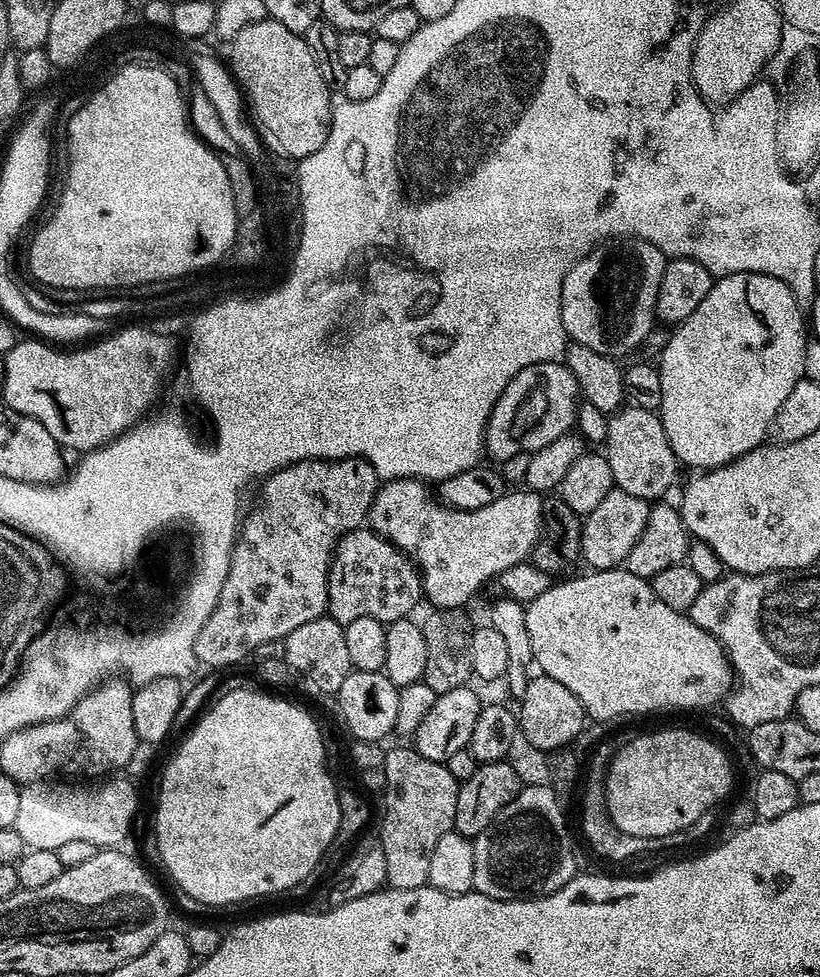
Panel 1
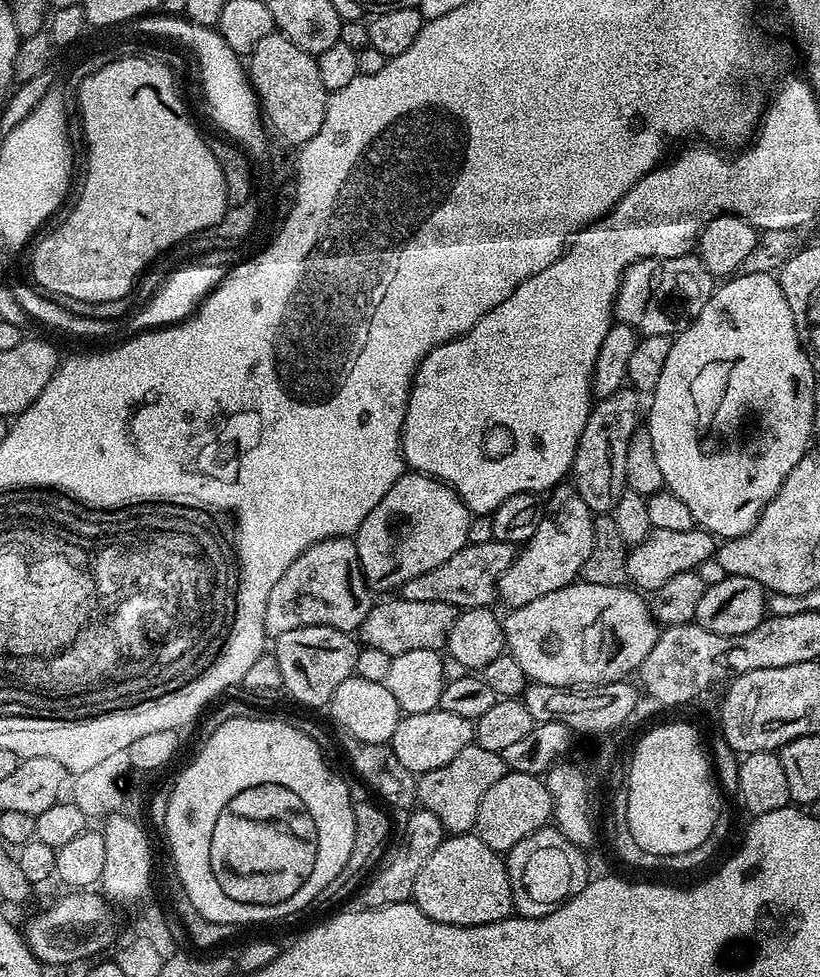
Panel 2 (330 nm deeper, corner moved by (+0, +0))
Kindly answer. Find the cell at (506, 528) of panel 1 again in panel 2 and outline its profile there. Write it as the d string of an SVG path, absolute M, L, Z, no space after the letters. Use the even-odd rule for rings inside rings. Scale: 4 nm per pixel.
M568 482L557 484L547 497L546 515L538 522L534 538L517 551L512 565L502 574L499 599L505 600L509 609L521 608L534 598L542 598L542 594L554 594L554 590L577 583L586 558L590 558L590 546L594 546L593 519L594 514L575 486Z

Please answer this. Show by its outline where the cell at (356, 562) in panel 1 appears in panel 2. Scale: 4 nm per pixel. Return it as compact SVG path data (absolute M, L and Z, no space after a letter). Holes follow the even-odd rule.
M501 540L468 543L462 550L458 550L458 554L454 554L454 558L446 558L442 566L434 566L434 570L426 570L426 574L418 574L418 578L403 584L398 589L399 595L410 602L446 602L457 610L495 605L502 574L512 565L517 551L517 545Z

